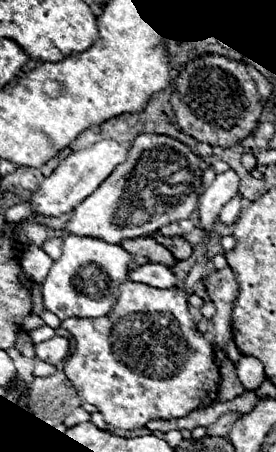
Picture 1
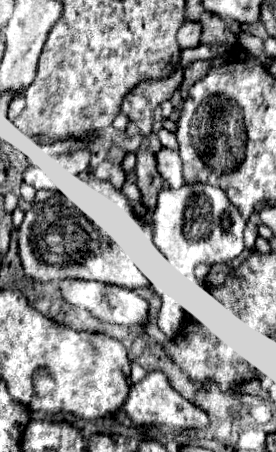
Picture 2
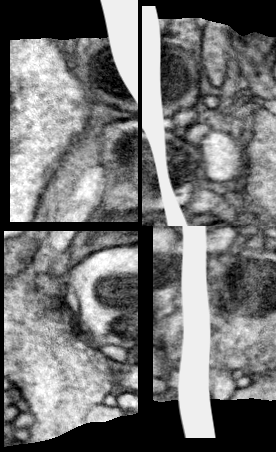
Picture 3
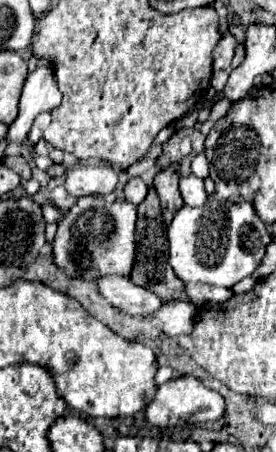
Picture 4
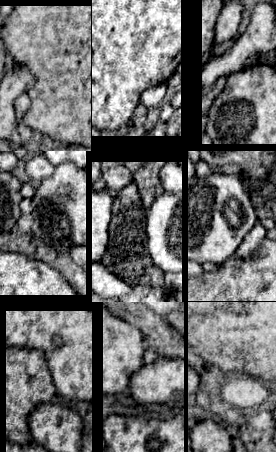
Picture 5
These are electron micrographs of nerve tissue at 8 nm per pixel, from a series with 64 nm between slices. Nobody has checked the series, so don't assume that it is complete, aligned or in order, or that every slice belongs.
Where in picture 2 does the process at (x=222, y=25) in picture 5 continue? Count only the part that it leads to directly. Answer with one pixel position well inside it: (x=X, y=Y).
(x=190, y=35)

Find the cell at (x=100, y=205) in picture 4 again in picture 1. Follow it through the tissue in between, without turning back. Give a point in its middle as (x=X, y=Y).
(x=160, y=180)

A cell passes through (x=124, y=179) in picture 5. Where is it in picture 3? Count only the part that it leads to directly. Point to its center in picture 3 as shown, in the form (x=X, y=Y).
(x=205, y=201)

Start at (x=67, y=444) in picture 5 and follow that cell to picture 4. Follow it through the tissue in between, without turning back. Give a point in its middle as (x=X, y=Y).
(x=76, y=443)

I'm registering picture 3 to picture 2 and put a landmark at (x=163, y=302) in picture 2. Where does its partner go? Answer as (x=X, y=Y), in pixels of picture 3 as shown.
(x=59, y=278)

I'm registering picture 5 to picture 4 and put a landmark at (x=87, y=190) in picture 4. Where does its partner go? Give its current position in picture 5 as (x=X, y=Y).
(x=62, y=163)

